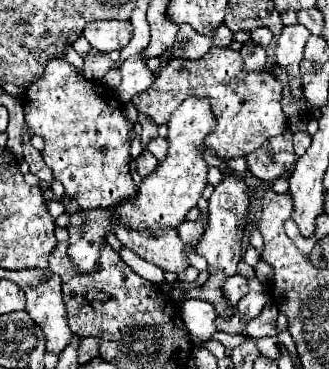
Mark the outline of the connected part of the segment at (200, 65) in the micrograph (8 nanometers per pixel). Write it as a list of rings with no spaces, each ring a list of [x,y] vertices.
[[[211,48],[199,60],[169,60],[167,66],[161,66],[159,78],[153,82],[153,86],[141,94],[135,94],[131,102],[141,114],[151,116],[157,124],[167,124],[177,104],[189,96],[209,98],[217,126],[207,136],[205,146],[223,158],[247,156],[255,152],[267,138],[281,134],[287,126],[287,116],[279,104],[281,82],[269,72],[245,72],[241,54],[231,48]]]

